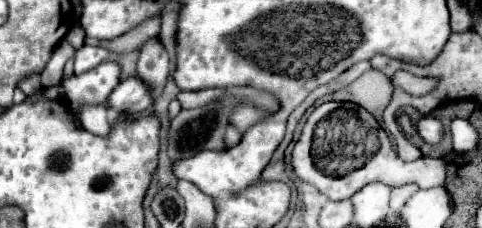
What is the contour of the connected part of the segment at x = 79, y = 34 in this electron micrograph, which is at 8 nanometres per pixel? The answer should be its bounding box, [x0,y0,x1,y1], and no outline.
[66,24,86,50]

